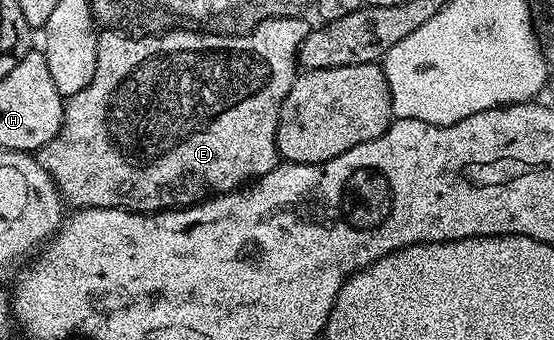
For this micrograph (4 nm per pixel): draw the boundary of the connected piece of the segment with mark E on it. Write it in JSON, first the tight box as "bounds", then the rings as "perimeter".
{"bounds":[37,16,309,212],"perimeter":[[[276,16],[270,20],[262,20],[256,28],[249,32],[244,32],[237,36],[220,36],[214,32],[206,30],[172,30],[162,34],[152,34],[150,36],[139,36],[136,38],[131,34],[103,34],[100,35],[97,42],[97,70],[93,74],[93,78],[89,82],[89,86],[85,86],[85,90],[77,90],[77,94],[66,97],[63,105],[63,121],[61,122],[61,130],[49,142],[45,142],[45,146],[40,148],[37,153],[39,165],[51,175],[51,181],[58,188],[60,196],[68,205],[80,208],[123,208],[127,212],[161,212],[172,208],[182,208],[200,203],[210,197],[218,196],[225,192],[234,192],[240,186],[246,185],[248,182],[254,182],[259,177],[269,174],[269,170],[273,170],[275,165],[280,163],[281,157],[279,147],[275,141],[277,134],[277,122],[279,121],[279,111],[281,110],[281,102],[285,98],[285,94],[289,94],[289,90],[293,86],[297,75],[297,58],[298,50],[305,40],[309,31],[309,24],[303,21],[299,16]]]}

